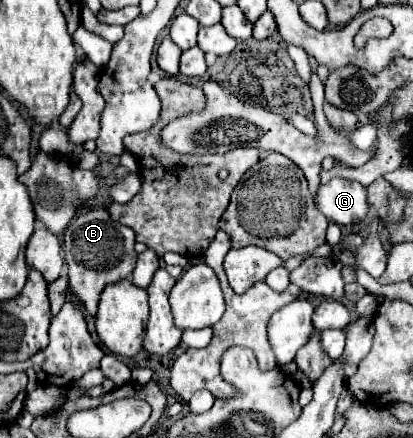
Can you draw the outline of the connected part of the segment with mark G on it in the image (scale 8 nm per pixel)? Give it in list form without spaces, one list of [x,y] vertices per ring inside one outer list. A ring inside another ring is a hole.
[[[330,179],[316,193],[316,207],[338,225],[362,223],[368,217],[366,189],[358,181]]]

